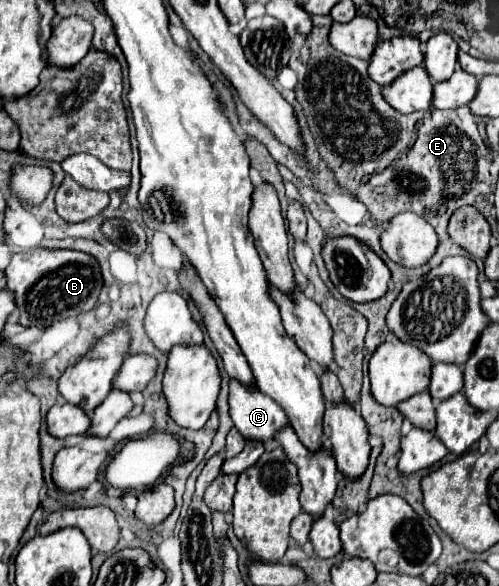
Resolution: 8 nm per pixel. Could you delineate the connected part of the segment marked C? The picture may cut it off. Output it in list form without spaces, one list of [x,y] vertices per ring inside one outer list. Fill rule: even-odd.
[[[230,381],[230,417],[246,441],[258,441],[262,445],[272,441],[274,435],[288,425],[288,417],[280,409],[280,405],[276,405],[276,401],[260,391],[248,391],[236,381]]]

